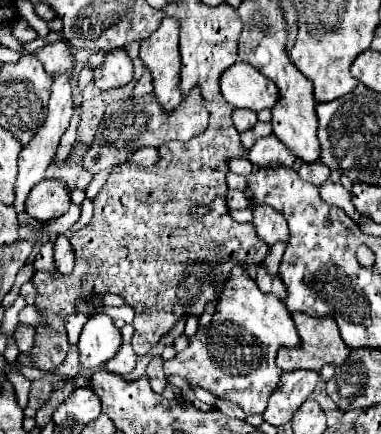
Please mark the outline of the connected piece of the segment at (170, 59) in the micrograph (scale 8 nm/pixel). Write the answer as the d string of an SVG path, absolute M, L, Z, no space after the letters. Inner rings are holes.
M165 17L159 29L143 39L139 49L139 59L143 61L145 69L149 69L153 79L153 95L163 107L163 111L175 111L175 107L181 103L181 89L179 89L179 75L181 75L181 59L179 59L179 23L177 19Z

